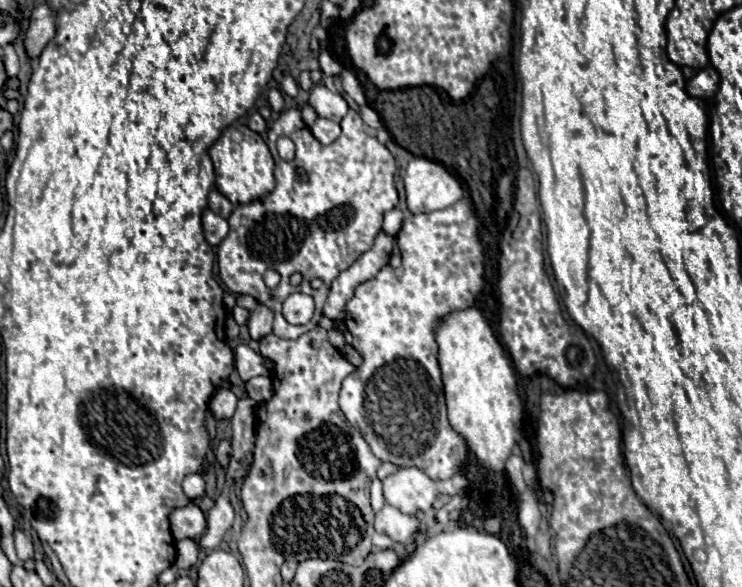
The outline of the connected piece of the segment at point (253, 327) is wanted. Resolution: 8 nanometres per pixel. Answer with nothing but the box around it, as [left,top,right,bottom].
[248,303,274,339]

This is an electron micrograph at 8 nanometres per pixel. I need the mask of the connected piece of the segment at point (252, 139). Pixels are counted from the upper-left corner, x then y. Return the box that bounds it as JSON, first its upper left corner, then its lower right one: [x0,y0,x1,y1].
[208,123,274,205]

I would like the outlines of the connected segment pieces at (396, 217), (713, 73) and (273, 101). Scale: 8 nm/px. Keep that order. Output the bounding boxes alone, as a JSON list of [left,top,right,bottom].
[[382,209,402,237],[686,67,718,99],[268,88,284,112]]

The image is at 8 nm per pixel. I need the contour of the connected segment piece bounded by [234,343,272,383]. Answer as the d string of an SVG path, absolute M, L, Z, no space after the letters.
M240 343L236 347L236 357L234 359L236 359L236 369L238 369L238 373L244 383L248 379L256 377L256 375L270 375L272 373L270 365L264 365L264 359L260 357L260 353L252 351L244 343Z

